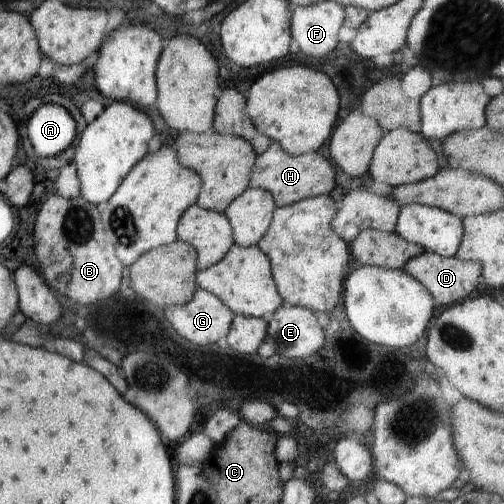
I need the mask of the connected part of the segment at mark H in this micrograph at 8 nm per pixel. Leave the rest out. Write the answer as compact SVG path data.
M271 141L266 152L257 155L249 186L267 190L274 197L275 205L283 207L302 199L328 195L335 186L335 169L320 152L292 156L278 142Z

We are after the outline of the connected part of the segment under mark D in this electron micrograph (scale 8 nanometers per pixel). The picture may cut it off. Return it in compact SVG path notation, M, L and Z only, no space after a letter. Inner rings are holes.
M423 251L422 254L410 259L403 269L430 292L436 306L450 306L467 299L482 282L482 265L479 262L458 260L455 256L438 256L430 251Z

